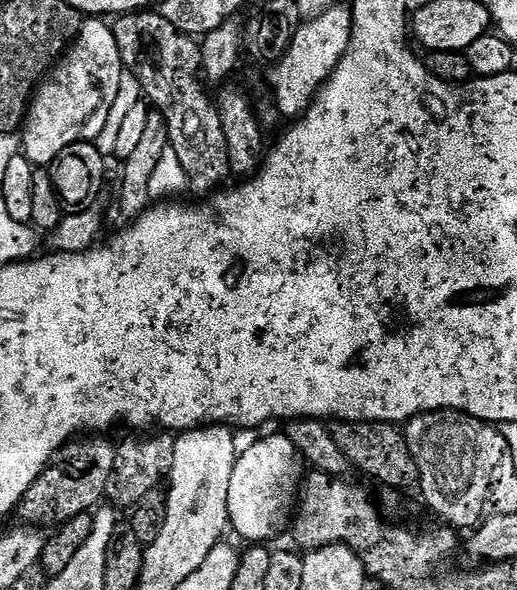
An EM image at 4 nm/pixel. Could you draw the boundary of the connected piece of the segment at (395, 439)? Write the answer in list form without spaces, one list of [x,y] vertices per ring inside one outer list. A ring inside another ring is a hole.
[[[336,421],[329,431],[337,448],[341,448],[341,452],[345,454],[352,467],[387,486],[383,488],[414,487],[418,483],[417,464],[407,447],[404,431],[398,425],[390,422]]]

